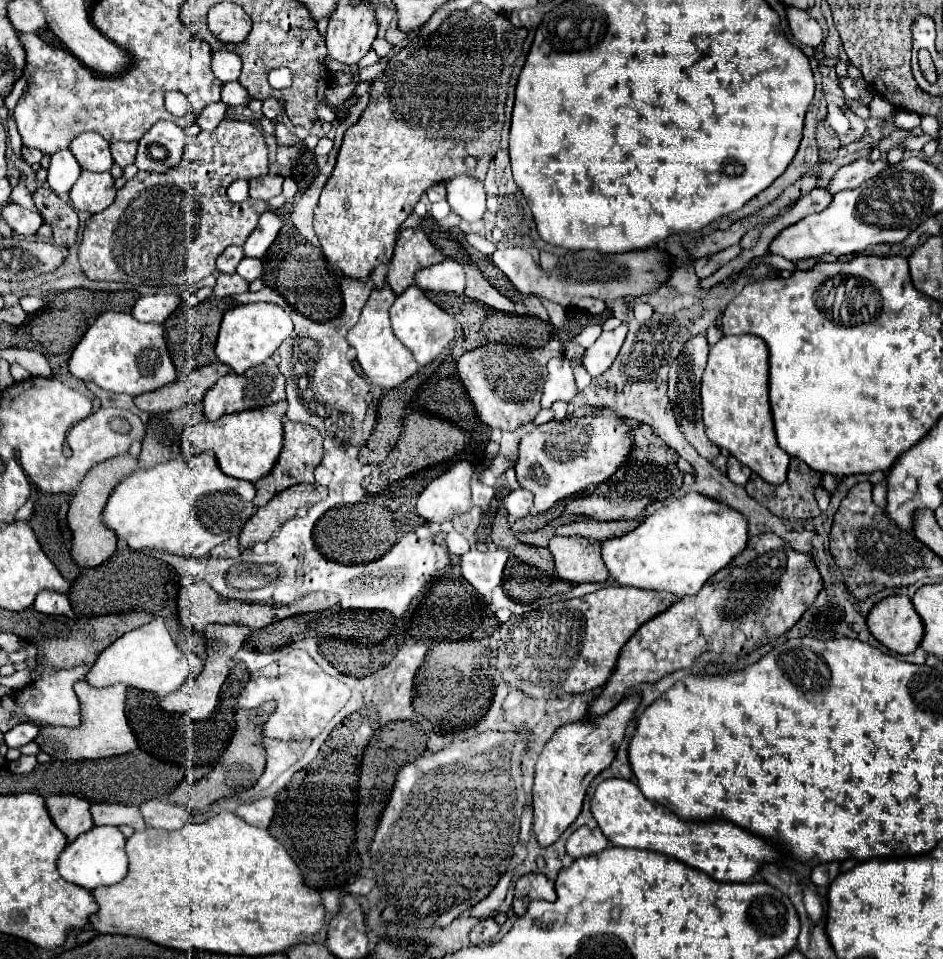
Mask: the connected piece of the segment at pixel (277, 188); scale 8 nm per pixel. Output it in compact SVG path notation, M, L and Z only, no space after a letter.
M270 173L262 175L262 177L256 177L256 179L250 181L250 197L268 201L268 199L282 193L282 181L284 181L284 177L270 175Z

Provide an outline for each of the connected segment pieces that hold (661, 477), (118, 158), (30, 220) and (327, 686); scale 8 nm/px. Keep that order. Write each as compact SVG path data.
M650 425L632 427L630 429L630 441L632 441L632 449L630 449L628 459L602 485L614 485L614 489L618 489L618 485L626 485L626 493L634 493L634 497L646 497L646 501L650 501L650 503L664 501L668 495L672 495L674 491L678 491L682 487L684 473L676 467L676 461L680 459L680 455L674 449L670 449L652 431Z
M118 141L118 143L112 143L112 145L110 145L110 151L112 151L114 161L116 161L120 167L132 165L134 159L136 159L136 143Z
M8 203L2 207L2 219L18 233L18 235L34 235L40 225L42 225L42 217L36 211L24 209L16 203Z
M294 651L294 655L282 657L278 661L278 669L280 675L276 679L254 677L238 695L238 705L244 709L256 709L266 701L276 701L276 719L268 719L266 725L262 725L264 737L282 741L302 741L316 737L322 733L324 725L328 725L328 721L342 711L342 707L348 707L354 697L354 693L350 693L354 683L352 679L328 675L306 651L304 655Z

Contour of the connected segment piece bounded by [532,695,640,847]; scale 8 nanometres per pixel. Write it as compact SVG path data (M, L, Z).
M630 695L600 717L588 717L570 725L562 725L544 745L536 763L534 789L532 789L532 811L534 811L532 829L536 833L540 847L550 847L552 843L556 843L560 835L580 815L588 785L602 769L606 769L614 761L616 751L624 739L626 727L632 721L638 705L640 705L640 695Z

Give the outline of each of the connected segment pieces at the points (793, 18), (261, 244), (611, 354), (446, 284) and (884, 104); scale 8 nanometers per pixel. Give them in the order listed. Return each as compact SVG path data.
M790 7L788 9L788 23L790 23L790 31L792 35L810 47L818 47L822 45L822 29L820 25L810 17L808 11Z
M266 211L260 217L258 227L246 239L246 243L244 243L244 255L246 257L262 257L268 251L268 247L274 243L280 227L282 227L280 217L276 213L272 213L272 211Z
M622 323L620 327L616 327L614 331L602 333L598 337L598 341L586 349L584 353L584 367L592 377L602 375L616 359L624 339L628 333L628 323Z
M446 259L438 265L426 267L416 273L416 285L436 293L462 293L466 285L464 267L454 259Z
M880 96L874 97L870 104L869 104L869 110L870 110L870 116L878 118L880 120L884 120L896 107L892 105L891 103L888 103L886 99Z

